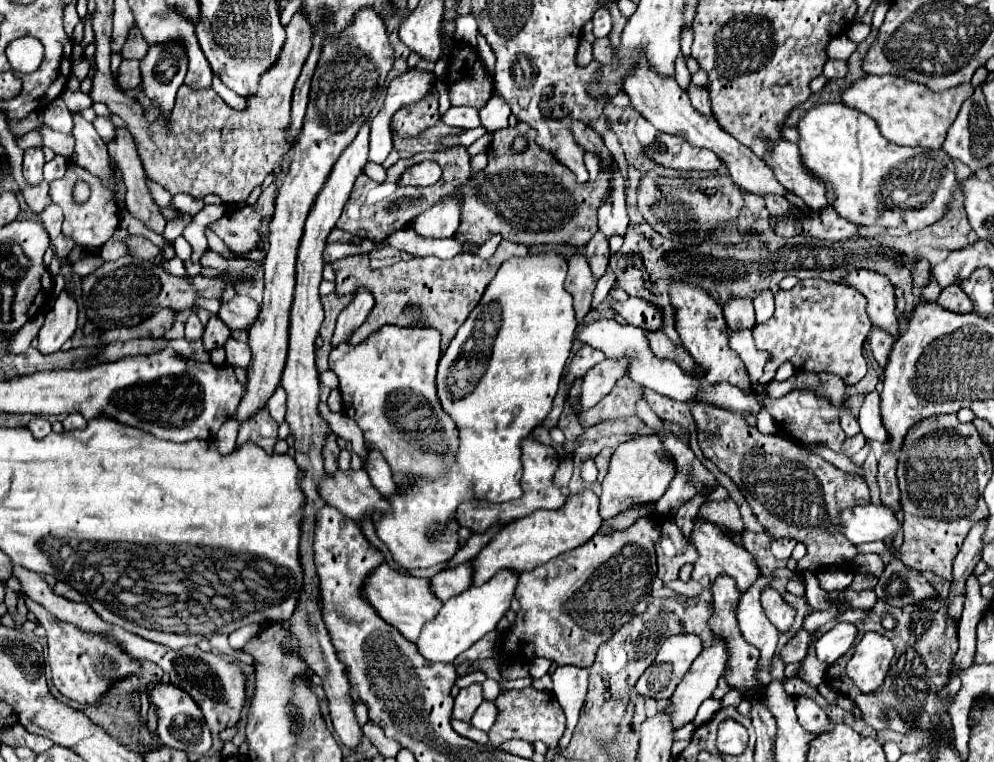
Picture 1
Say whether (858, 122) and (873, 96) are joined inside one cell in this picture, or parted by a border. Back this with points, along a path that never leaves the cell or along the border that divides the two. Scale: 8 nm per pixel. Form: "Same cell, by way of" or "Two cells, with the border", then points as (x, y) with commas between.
Two cells, with the border (839, 102), (871, 117), (876, 122), (876, 125), (878, 125), (880, 133), (888, 141), (896, 145), (935, 149)

